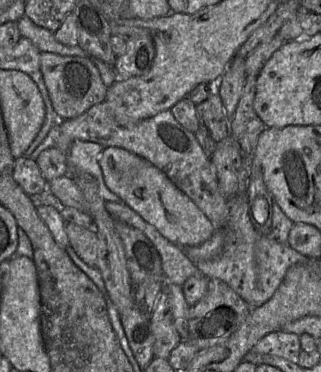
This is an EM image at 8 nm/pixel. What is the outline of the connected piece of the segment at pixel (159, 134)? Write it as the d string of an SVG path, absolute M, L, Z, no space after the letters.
M102 102L93 105L78 117L60 122L55 147L66 155L76 140L92 141L104 148L121 147L148 160L163 171L213 225L224 227L229 216L230 200L219 189L215 165L202 149L195 133L184 128L175 119L171 109L131 126L121 126L115 121L109 106Z

